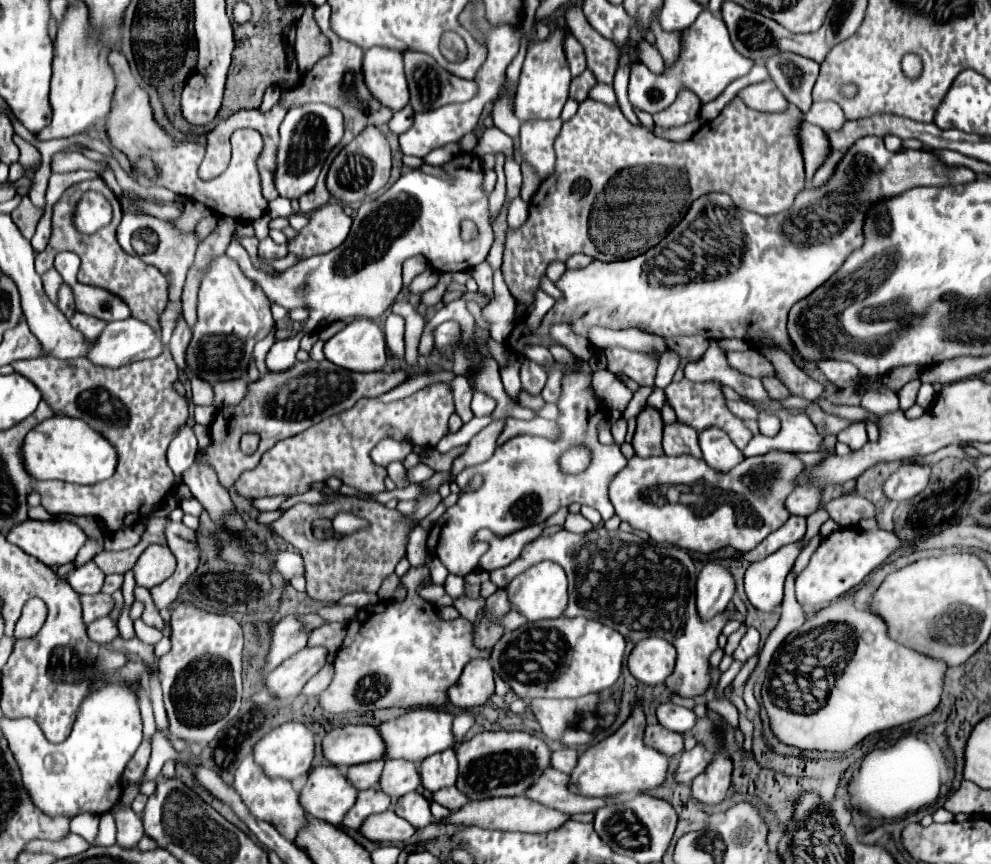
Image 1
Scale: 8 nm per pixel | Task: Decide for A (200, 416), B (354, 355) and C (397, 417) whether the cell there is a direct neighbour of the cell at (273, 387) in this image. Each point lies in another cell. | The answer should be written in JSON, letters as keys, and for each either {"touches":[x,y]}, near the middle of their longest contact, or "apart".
{"A":{"touches":[214,418]},"B":{"touches":[350,369]},"C":{"touches":[301,432]}}

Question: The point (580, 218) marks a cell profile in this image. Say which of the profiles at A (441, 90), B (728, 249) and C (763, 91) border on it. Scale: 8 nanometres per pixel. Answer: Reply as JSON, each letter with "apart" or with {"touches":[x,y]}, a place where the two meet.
{"A":"apart","B":{"touches":[689,208]},"C":{"touches":[760,111]}}

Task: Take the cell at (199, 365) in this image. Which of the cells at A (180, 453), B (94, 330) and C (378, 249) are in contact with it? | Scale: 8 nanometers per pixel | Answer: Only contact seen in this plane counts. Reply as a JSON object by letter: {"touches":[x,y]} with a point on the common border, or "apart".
{"A":"apart","B":"apart","C":{"touches":[247,276]}}

